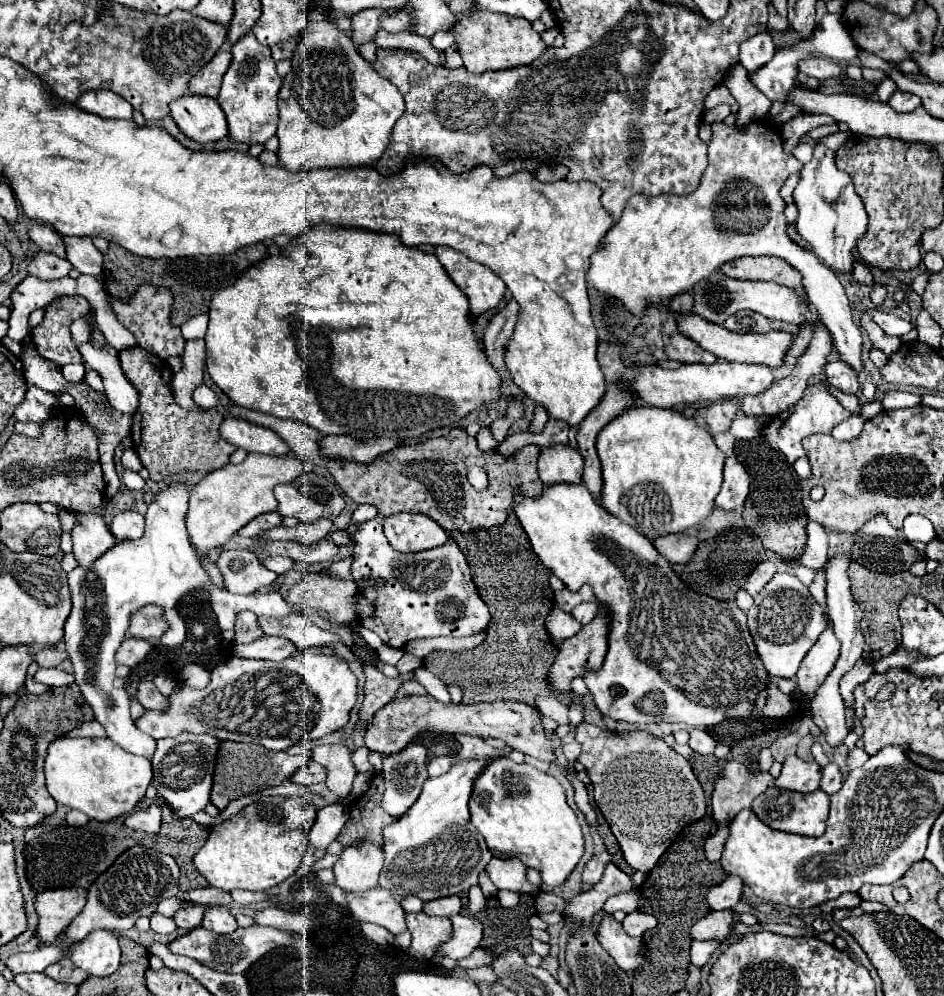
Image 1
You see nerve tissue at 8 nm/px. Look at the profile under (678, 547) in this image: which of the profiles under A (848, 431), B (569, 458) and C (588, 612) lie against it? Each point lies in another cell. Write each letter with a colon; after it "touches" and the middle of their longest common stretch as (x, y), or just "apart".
A: apart
B: apart
C: apart

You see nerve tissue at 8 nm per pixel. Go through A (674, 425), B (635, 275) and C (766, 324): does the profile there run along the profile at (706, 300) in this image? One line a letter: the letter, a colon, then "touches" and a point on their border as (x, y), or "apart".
A: apart
B: touches (812, 306)
C: touches (763, 316)

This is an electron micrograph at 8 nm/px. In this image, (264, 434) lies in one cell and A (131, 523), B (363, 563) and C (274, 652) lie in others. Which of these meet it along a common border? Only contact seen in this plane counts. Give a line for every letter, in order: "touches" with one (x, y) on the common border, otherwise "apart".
A: apart
B: apart
C: apart

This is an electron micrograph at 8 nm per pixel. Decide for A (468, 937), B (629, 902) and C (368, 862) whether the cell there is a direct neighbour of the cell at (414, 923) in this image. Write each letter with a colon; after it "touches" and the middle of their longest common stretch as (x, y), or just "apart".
A: touches (451, 935)
B: apart
C: apart

